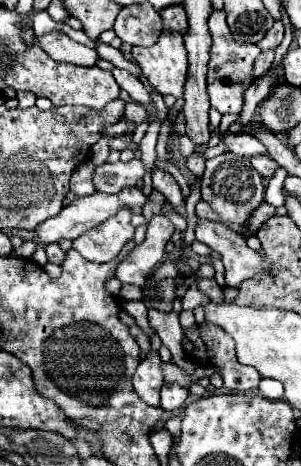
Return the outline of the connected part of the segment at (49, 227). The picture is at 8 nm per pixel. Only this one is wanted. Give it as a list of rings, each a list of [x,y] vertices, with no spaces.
[[[138,187],[123,188],[119,194],[113,194],[113,196],[111,196],[111,194],[103,194],[103,192],[95,192],[95,194],[91,194],[91,196],[75,198],[75,200],[73,200],[69,206],[65,206],[55,218],[49,218],[47,222],[41,222],[41,224],[33,230],[33,232],[35,232],[33,242],[37,244],[38,249],[31,259],[35,264],[43,267],[48,263],[48,261],[43,261],[43,248],[45,248],[47,244],[61,242],[61,240],[75,240],[75,238],[79,238],[83,232],[87,232],[87,230],[91,230],[93,226],[101,224],[103,220],[115,216],[119,208],[123,208],[123,206],[127,206],[127,208],[141,206],[141,208],[143,208],[147,202],[149,202],[149,198],[143,196],[143,192],[141,192]]]

